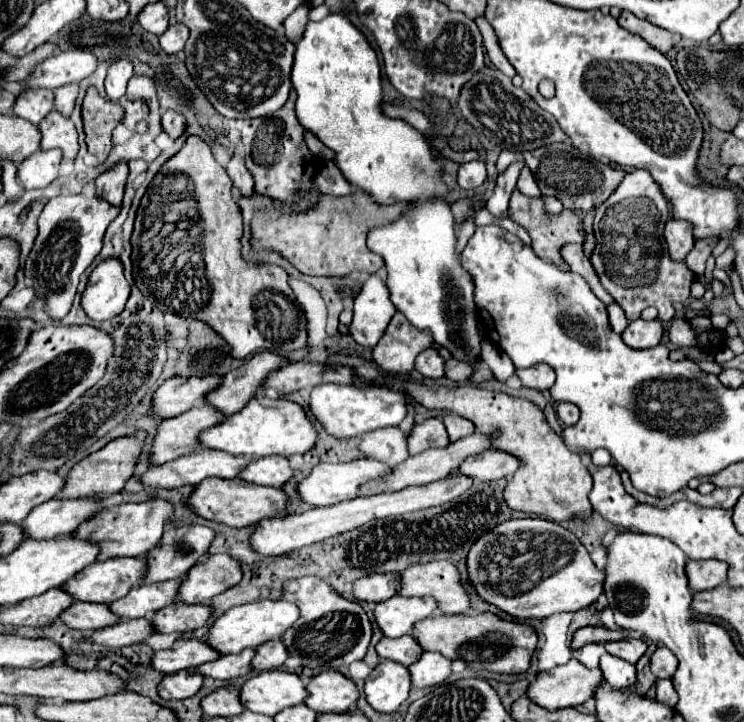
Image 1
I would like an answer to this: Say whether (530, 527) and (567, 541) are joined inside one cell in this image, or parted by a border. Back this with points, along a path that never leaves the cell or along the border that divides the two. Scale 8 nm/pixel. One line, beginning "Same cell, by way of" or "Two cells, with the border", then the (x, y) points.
Same cell, by way of (565, 535)

